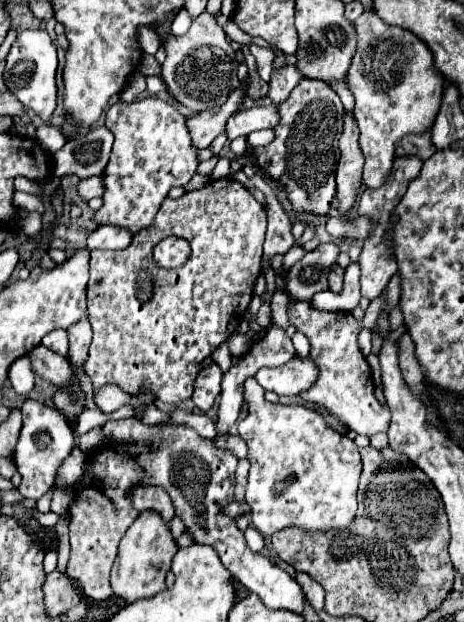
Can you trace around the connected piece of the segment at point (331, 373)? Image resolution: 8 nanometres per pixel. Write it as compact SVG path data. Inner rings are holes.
M395 274L389 281L383 295L377 297L375 301L369 303L365 317L357 321L351 313L323 313L313 309L309 303L295 303L289 309L289 319L301 331L309 343L311 343L311 357L319 365L319 381L309 389L305 395L301 395L305 401L313 401L317 405L327 407L331 415L337 419L345 421L349 431L361 433L361 435L375 435L379 431L387 431L391 413L387 405L381 405L375 395L373 395L373 377L371 377L371 367L367 365L359 345L357 345L357 335L361 329L371 329L377 321L377 317L382 311L389 313L398 303L401 295L401 277Z

